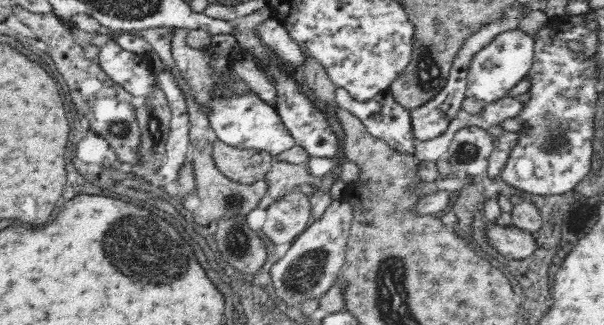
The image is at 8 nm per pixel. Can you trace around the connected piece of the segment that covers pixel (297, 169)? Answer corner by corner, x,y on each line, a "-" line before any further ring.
284,161
273,162
271,169
265,175
265,179
266,193
259,201
258,207
260,209
266,209
296,185
321,184
321,178
310,174
305,163
292,164

